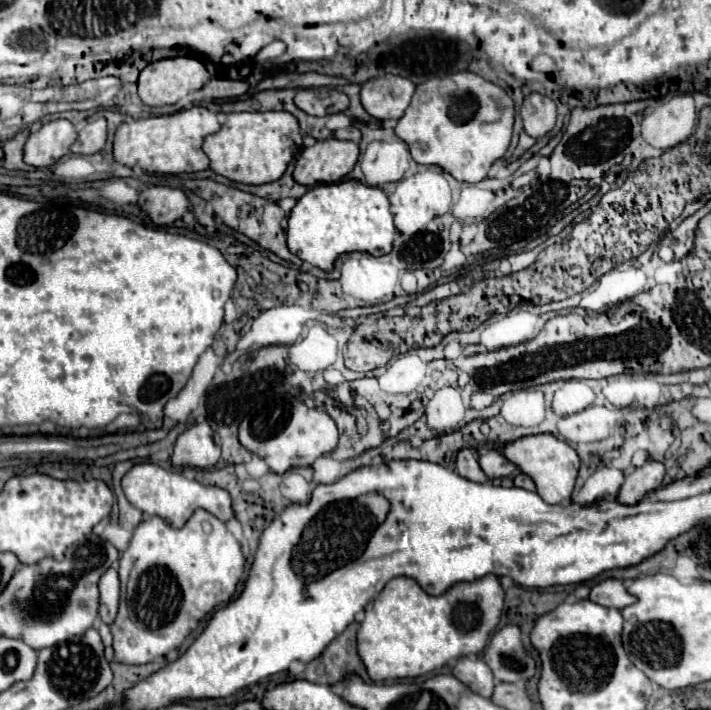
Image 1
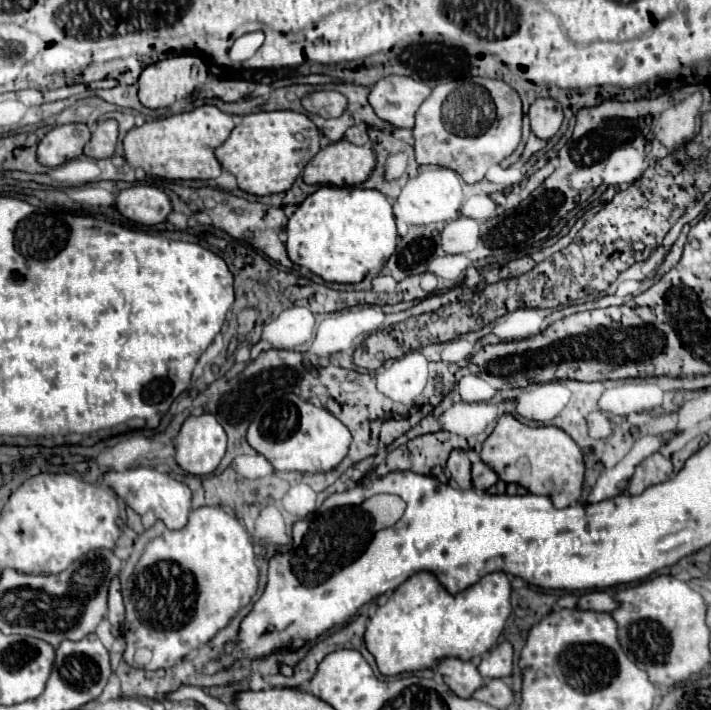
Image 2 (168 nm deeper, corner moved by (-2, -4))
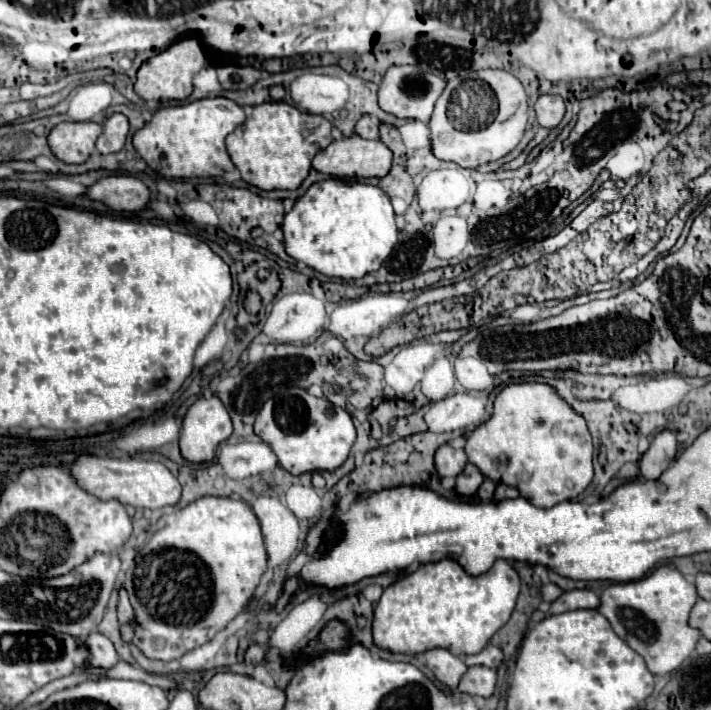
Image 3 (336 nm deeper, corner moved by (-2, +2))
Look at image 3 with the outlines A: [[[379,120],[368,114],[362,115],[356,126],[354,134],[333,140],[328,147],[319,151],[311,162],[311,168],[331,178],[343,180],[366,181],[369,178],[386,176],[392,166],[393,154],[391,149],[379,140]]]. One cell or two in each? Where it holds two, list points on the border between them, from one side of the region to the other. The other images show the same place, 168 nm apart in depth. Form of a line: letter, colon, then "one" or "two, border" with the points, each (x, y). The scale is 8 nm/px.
A: two, border (354, 134), (364, 138), (378, 139)

